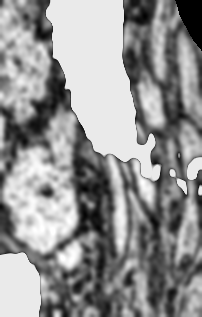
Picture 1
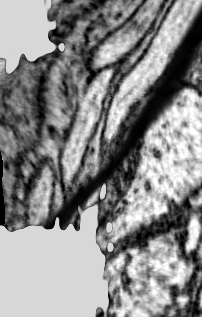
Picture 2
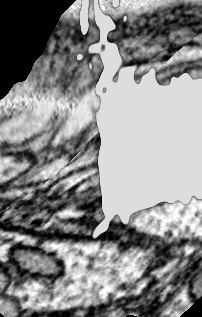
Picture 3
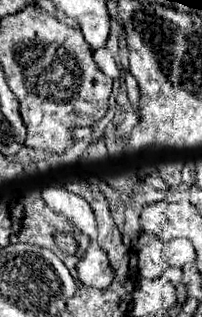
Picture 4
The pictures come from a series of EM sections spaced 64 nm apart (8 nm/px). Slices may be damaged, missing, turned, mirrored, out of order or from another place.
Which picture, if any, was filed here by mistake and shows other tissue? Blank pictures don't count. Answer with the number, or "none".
4

